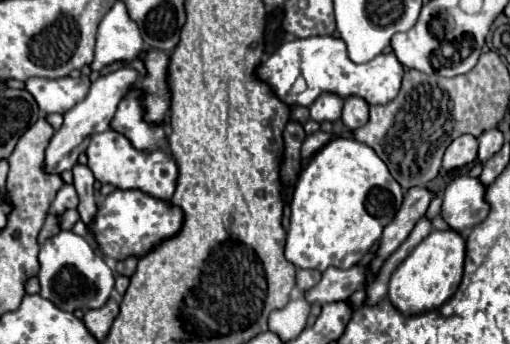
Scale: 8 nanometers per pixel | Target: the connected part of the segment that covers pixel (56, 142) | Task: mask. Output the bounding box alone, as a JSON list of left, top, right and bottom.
[44,67,138,175]

